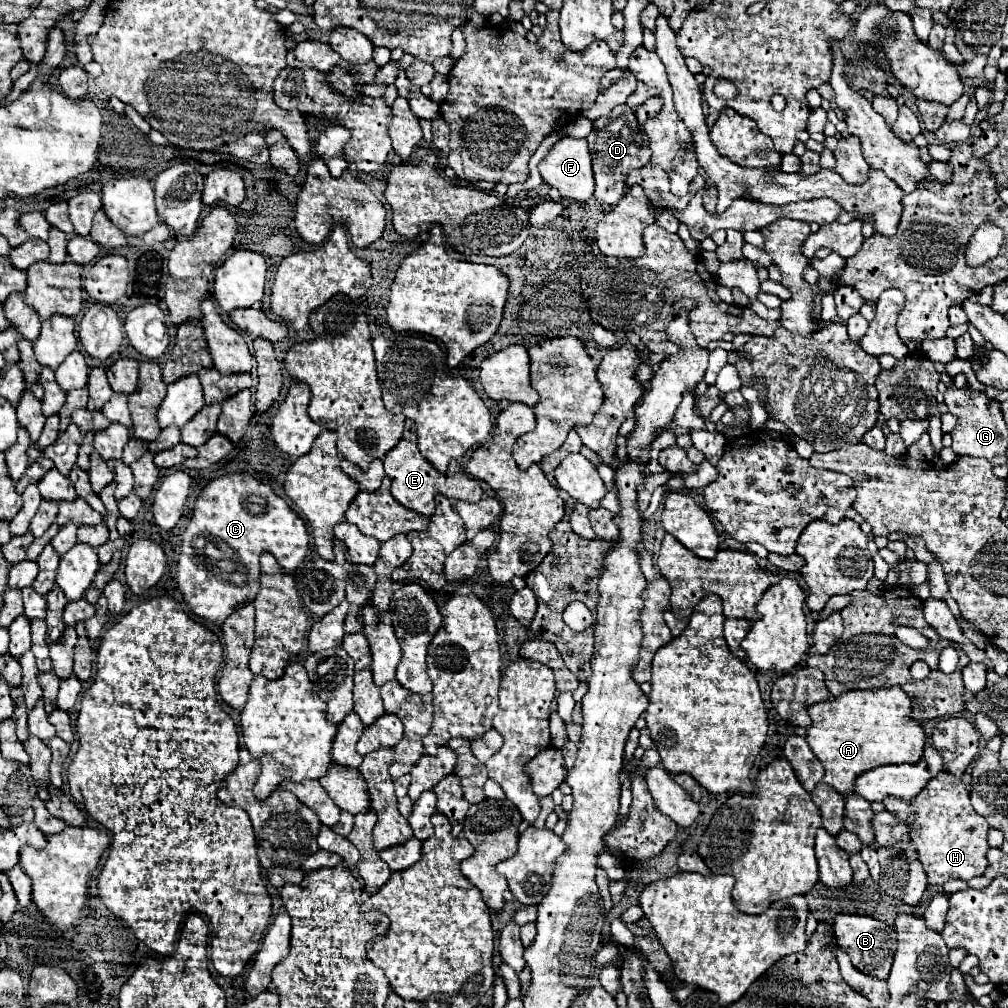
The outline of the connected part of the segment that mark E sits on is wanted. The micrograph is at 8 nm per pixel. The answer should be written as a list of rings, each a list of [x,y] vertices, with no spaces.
[[[403,431],[403,437],[405,435],[407,435],[407,439],[413,439],[413,441],[402,438],[393,447],[393,451],[387,451],[387,455],[383,457],[385,473],[391,479],[391,495],[401,505],[405,505],[407,509],[413,509],[417,513],[419,511],[431,511],[431,515],[433,515],[437,493],[447,495],[449,499],[461,499],[461,501],[469,501],[469,503],[477,503],[483,497],[483,489],[481,489],[479,481],[475,477],[471,477],[467,471],[463,471],[457,461],[449,463],[447,473],[439,473],[427,459],[423,459],[423,455],[419,455],[419,449],[417,449],[417,443],[415,443],[417,441],[415,431],[413,431],[413,435]]]

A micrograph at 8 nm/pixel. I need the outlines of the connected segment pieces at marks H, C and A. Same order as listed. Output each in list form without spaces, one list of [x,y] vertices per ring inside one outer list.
[[[939,773],[927,783],[927,787],[923,787],[923,791],[917,797],[905,801],[905,799],[899,799],[899,797],[891,795],[891,797],[883,799],[883,803],[885,803],[887,811],[899,815],[901,821],[909,823],[911,843],[917,849],[917,859],[921,861],[921,865],[923,865],[923,869],[929,877],[929,883],[943,885],[949,879],[969,881],[971,877],[977,877],[977,875],[985,873],[985,869],[987,869],[987,857],[985,855],[987,855],[987,849],[989,849],[989,843],[987,843],[989,825],[987,825],[985,817],[977,815],[977,811],[971,807],[969,791],[961,783],[961,779],[951,779],[951,775],[947,775],[947,773]]]
[[[231,473],[207,483],[197,497],[193,517],[183,533],[181,555],[177,561],[177,585],[191,611],[211,623],[223,623],[227,615],[251,603],[259,591],[259,555],[269,551],[279,565],[291,573],[301,565],[309,551],[309,533],[305,521],[267,485],[245,473]]]
[[[897,685],[889,689],[847,691],[829,701],[809,707],[813,725],[807,729],[807,743],[825,767],[823,783],[839,793],[853,791],[855,777],[871,767],[889,763],[917,763],[925,749],[921,721],[911,717],[911,699]]]

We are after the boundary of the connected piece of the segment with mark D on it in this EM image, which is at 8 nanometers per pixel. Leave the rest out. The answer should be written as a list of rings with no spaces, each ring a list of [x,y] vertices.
[[[617,105],[609,115],[593,121],[593,129],[587,137],[591,157],[593,157],[593,173],[595,173],[595,199],[601,199],[607,205],[617,205],[625,193],[625,177],[629,171],[639,169],[649,163],[651,149],[649,139],[643,133],[639,121],[635,119],[635,111],[629,105]]]

